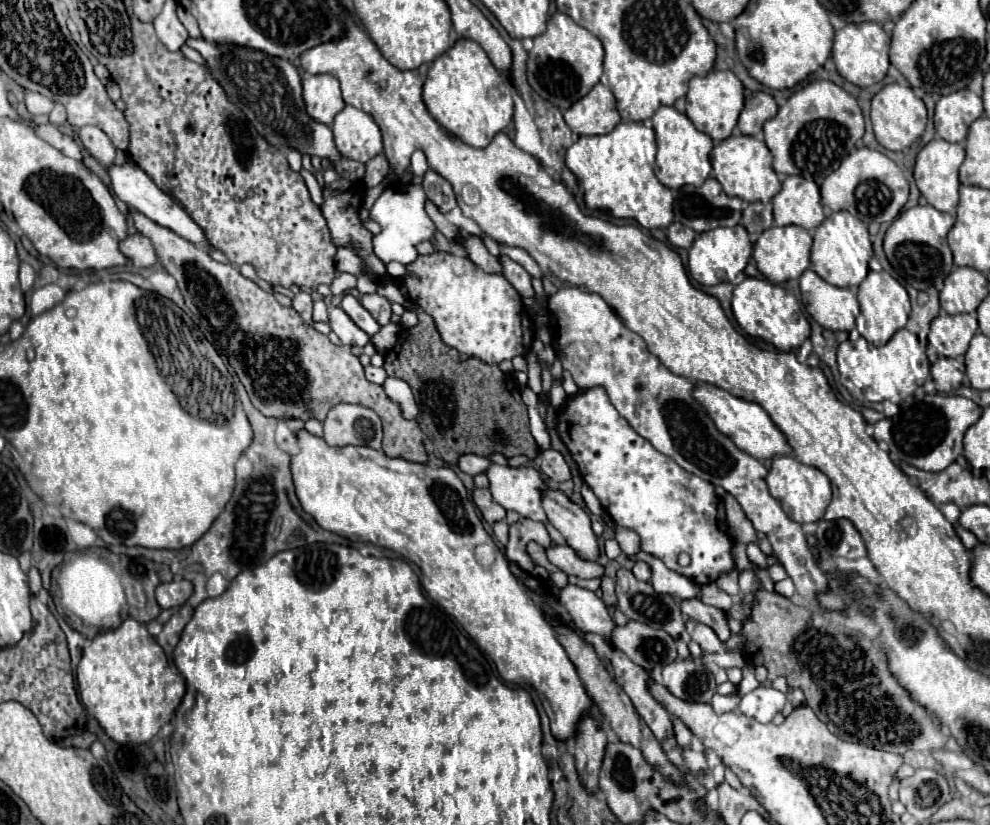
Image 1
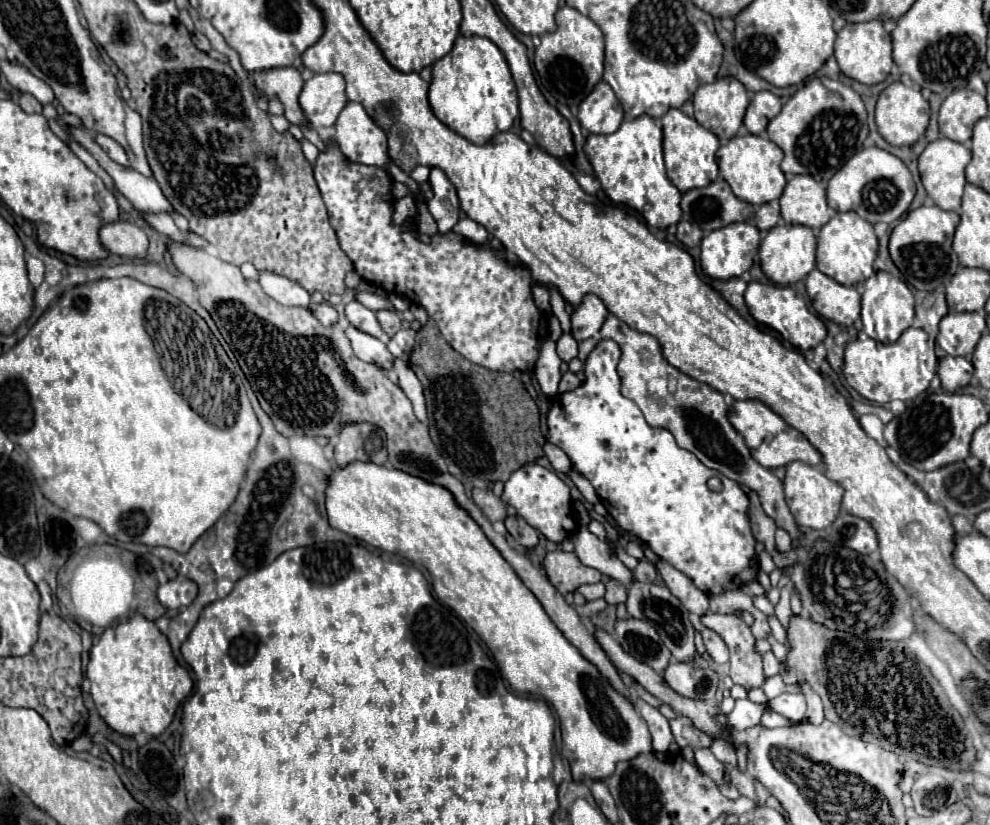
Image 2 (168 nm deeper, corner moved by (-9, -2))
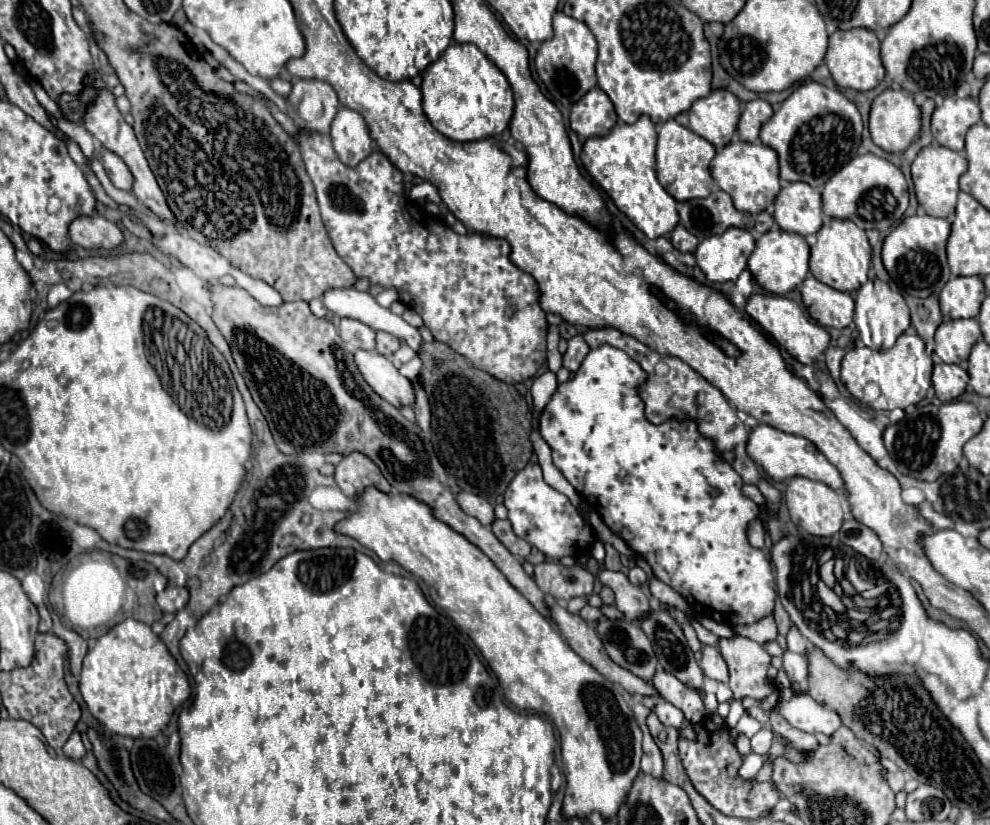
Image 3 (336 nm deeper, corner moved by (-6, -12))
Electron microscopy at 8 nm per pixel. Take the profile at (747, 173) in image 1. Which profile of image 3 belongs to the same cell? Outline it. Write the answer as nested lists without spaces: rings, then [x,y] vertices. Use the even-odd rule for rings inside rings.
[[[732,141],[712,159],[710,173],[712,173],[714,181],[718,183],[718,187],[732,197],[734,207],[738,211],[746,211],[752,215],[766,211],[774,203],[774,199],[780,191],[778,155],[772,147],[766,147],[766,145]]]

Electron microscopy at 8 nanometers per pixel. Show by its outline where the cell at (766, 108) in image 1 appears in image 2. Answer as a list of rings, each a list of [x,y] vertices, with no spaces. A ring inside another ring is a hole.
[[[759,91],[753,95],[747,113],[745,113],[745,127],[753,135],[761,135],[767,129],[767,123],[779,115],[781,99],[769,91]]]

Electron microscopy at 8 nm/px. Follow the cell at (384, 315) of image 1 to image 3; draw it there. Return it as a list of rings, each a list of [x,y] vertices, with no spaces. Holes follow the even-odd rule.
[[[378,331],[376,333],[376,351],[380,353],[380,355],[392,355],[396,349],[400,347],[400,341],[398,341],[398,337],[394,337],[394,335],[390,335],[390,333],[386,333],[386,331]]]

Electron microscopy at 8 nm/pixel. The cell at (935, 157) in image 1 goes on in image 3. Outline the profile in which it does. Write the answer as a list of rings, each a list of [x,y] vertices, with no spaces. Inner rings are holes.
[[[928,145],[918,153],[918,157],[912,163],[912,181],[914,181],[916,197],[928,215],[944,217],[944,219],[954,215],[956,197],[960,191],[958,179],[964,171],[966,171],[966,157],[962,153],[946,149],[942,145]]]

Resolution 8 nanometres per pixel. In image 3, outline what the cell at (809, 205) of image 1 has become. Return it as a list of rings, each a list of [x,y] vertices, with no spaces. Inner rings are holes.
[[[790,183],[774,201],[774,219],[782,231],[812,235],[822,227],[820,193],[808,183]]]

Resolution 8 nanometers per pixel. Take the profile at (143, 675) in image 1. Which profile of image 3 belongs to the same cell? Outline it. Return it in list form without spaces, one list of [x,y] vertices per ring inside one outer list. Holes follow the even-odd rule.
[[[126,619],[104,633],[84,657],[80,691],[88,711],[108,731],[152,739],[166,729],[174,709],[190,697],[190,683],[162,639],[146,623]]]

